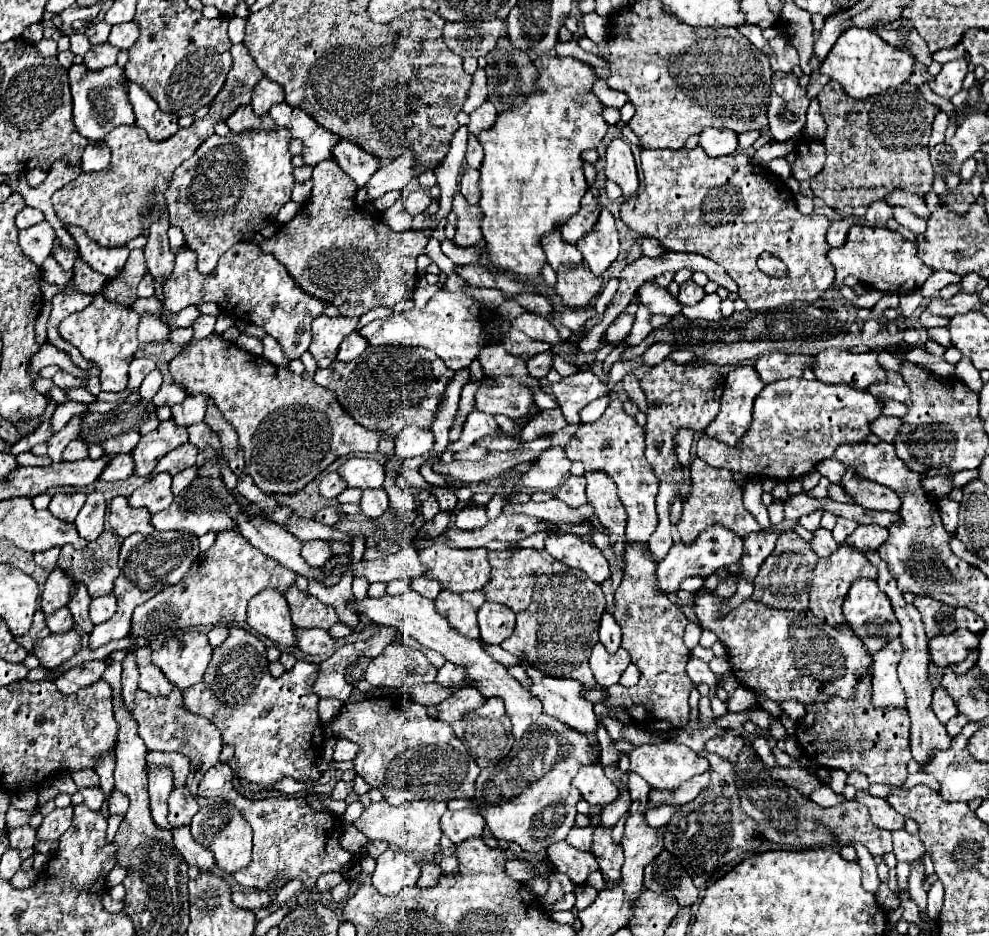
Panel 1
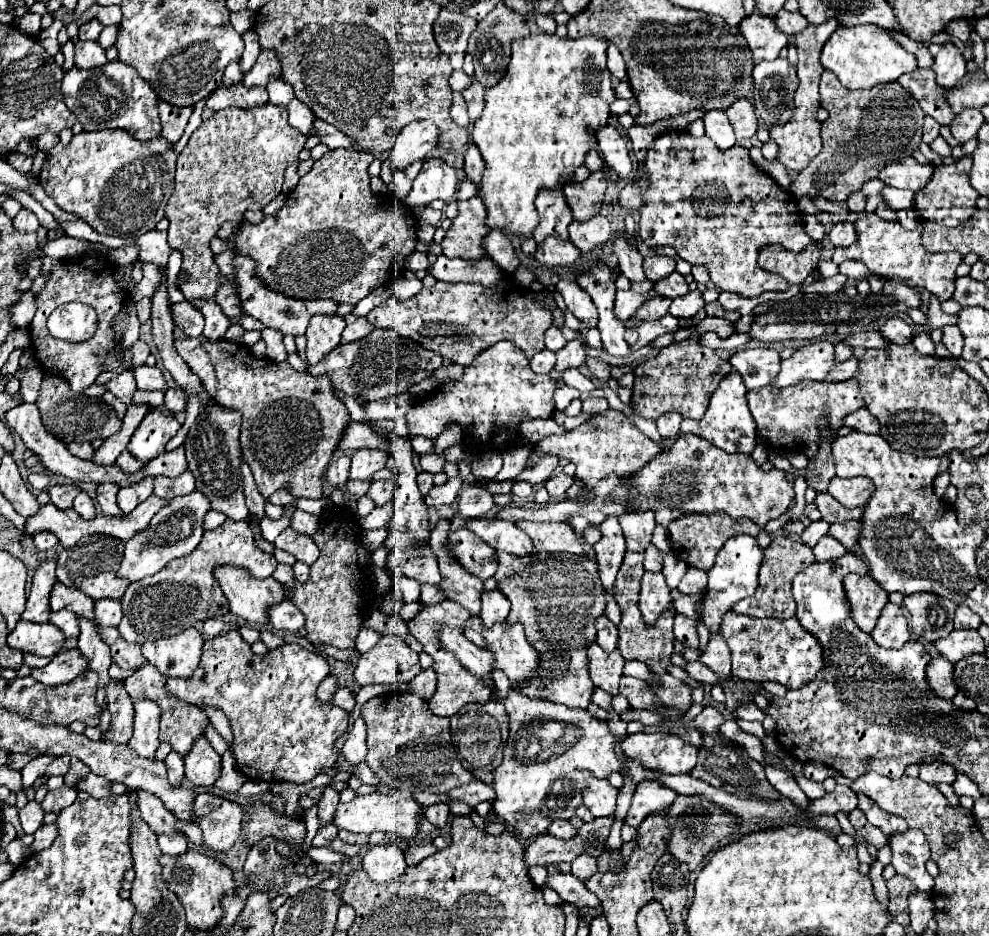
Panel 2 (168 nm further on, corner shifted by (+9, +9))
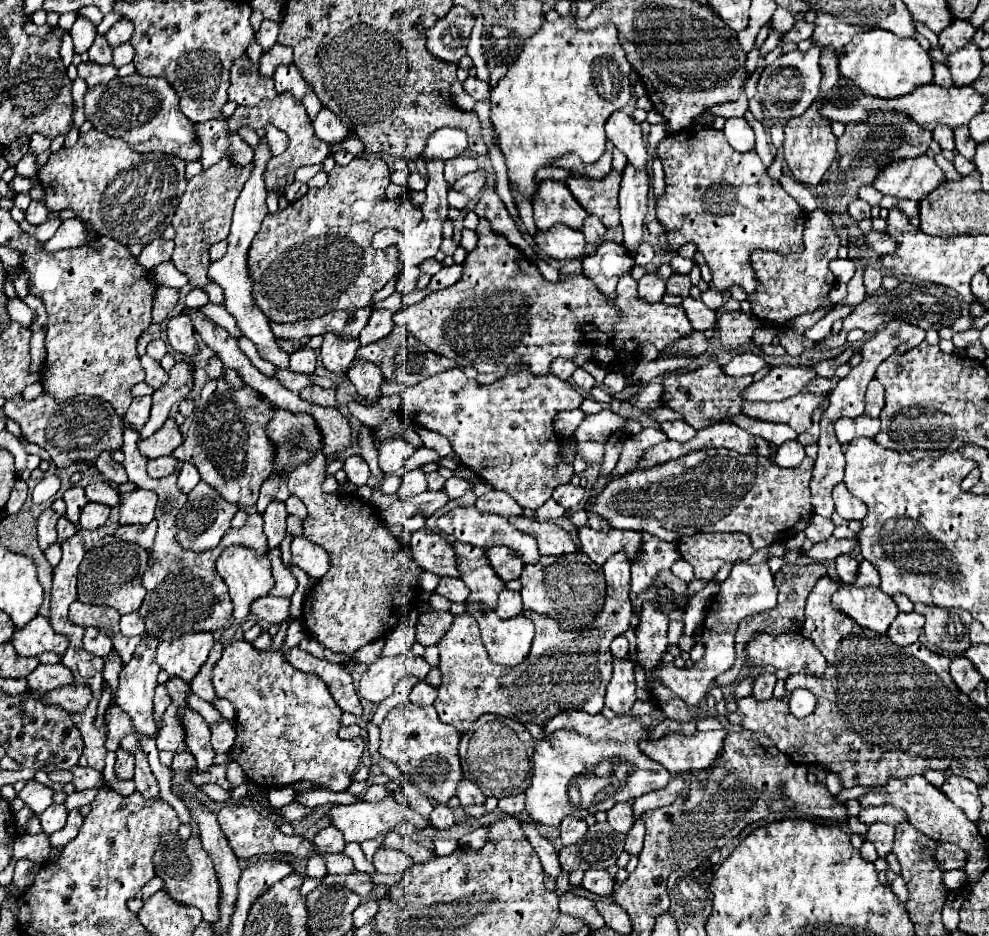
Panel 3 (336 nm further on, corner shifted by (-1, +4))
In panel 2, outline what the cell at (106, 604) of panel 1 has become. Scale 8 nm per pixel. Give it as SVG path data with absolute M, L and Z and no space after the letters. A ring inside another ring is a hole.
M116 599L96 601L94 613L96 613L96 619L100 621L100 625L104 625L104 627L118 627L120 625L122 609L120 609L120 601L116 601Z

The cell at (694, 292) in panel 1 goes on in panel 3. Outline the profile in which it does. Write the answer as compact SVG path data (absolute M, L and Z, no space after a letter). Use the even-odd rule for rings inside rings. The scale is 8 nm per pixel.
M672 274L670 280L666 282L666 294L672 294L672 296L680 296L680 298L686 298L690 296L690 278L688 276L678 276L678 274Z

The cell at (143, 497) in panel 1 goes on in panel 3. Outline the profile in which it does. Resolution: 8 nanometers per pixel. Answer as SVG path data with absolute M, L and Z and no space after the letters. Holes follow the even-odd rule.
M134 490L130 494L122 494L120 504L120 524L148 524L154 518L156 492L152 490Z

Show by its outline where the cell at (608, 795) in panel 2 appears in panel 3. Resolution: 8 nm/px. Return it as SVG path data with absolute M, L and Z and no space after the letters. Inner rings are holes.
M628 802L614 804L606 814L608 814L608 824L616 832L630 832L630 828L634 824L634 818L632 818L632 806Z

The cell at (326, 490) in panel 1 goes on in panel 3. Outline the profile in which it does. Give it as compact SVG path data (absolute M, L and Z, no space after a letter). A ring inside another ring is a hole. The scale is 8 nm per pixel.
M350 456L350 458L346 458L346 462L344 462L344 472L346 472L348 482L352 482L354 486L362 486L362 484L366 484L366 480L370 478L368 464L364 462L362 456Z

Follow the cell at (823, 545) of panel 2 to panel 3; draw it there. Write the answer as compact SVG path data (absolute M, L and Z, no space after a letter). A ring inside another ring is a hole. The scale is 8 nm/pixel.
M842 554L834 560L834 564L836 564L836 572L838 572L840 580L846 584L852 584L856 578L856 572L858 572L858 560L854 560L848 554Z

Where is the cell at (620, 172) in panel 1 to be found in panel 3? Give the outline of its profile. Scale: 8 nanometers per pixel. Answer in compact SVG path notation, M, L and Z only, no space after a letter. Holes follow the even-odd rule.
M614 112L606 122L608 140L628 158L628 162L642 170L646 166L646 144L640 130L640 124L632 120L626 112Z

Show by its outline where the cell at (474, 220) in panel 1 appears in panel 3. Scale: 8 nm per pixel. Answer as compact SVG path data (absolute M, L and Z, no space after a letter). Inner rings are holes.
M484 218L478 220L476 228L478 244L474 252L468 252L463 263L462 278L458 284L438 290L430 296L426 296L422 302L404 308L394 314L396 326L406 326L414 338L430 346L436 354L446 356L454 360L460 366L472 366L482 374L506 374L512 372L512 366L516 362L524 362L530 366L536 374L548 374L550 362L558 356L572 358L578 350L580 342L592 344L592 354L596 360L604 364L618 364L626 358L634 358L638 354L638 346L648 340L658 350L662 350L666 344L678 340L680 336L686 336L692 332L690 322L686 320L686 314L682 308L666 306L664 302L658 304L646 304L638 300L638 282L626 272L622 280L618 282L618 292L614 300L606 300L598 288L594 288L594 282L586 280L582 274L574 274L566 280L560 280L556 284L542 278L536 266L528 262L528 258L510 244L506 236L496 234L490 228L490 222Z

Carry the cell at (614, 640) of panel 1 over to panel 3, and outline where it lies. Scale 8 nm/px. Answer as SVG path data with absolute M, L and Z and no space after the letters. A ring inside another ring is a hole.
M624 636L614 638L610 650L612 650L612 656L614 658L626 658L628 656L628 642L626 642L626 638Z

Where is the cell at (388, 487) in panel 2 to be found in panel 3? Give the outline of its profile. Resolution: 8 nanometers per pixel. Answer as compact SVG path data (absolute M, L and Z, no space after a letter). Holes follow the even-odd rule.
M412 470L408 474L404 474L402 478L402 486L400 486L400 498L406 500L406 498L412 498L412 496L418 496L420 492L426 490L426 476L422 470Z

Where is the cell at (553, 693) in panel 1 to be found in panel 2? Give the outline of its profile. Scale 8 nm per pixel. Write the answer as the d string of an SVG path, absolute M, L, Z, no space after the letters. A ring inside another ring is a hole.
M478 615L470 617L464 629L464 635L468 641L472 641L476 647L480 649L488 649L494 653L494 669L500 669L506 673L506 677L516 685L516 683L524 683L532 677L532 673L538 669L538 651L528 643L526 635L524 635L524 625L514 623L508 625L506 621L496 623L492 627L484 627L482 619Z

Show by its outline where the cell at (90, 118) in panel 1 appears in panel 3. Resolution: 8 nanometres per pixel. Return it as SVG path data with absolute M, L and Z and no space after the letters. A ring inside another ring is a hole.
M130 74L126 78L116 76L108 84L88 88L84 96L84 112L96 130L126 140L134 152L166 152L176 154L184 162L198 160L194 126L186 116L182 116L176 92L172 92L170 84L162 78Z

